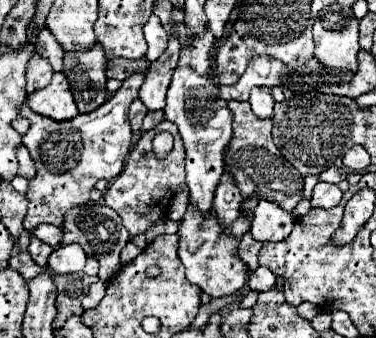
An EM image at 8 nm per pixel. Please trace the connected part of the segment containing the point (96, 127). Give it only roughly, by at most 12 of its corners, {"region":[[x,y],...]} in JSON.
{"region":[[133,74],[67,122],[19,115],[37,174],[25,230],[61,226],[131,146]]}

